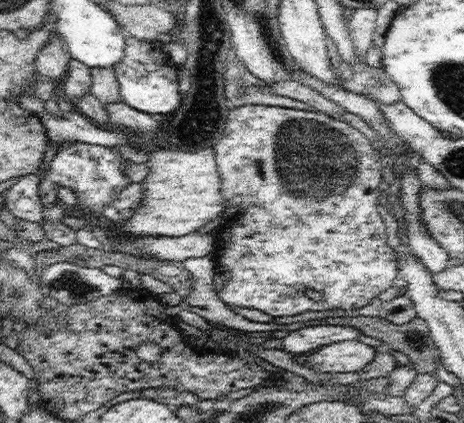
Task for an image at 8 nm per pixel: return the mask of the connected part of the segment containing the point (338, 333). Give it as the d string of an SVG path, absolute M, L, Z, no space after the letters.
M310 325L290 331L282 339L282 347L294 356L299 356L312 349L342 340L358 340L360 330L352 326Z

